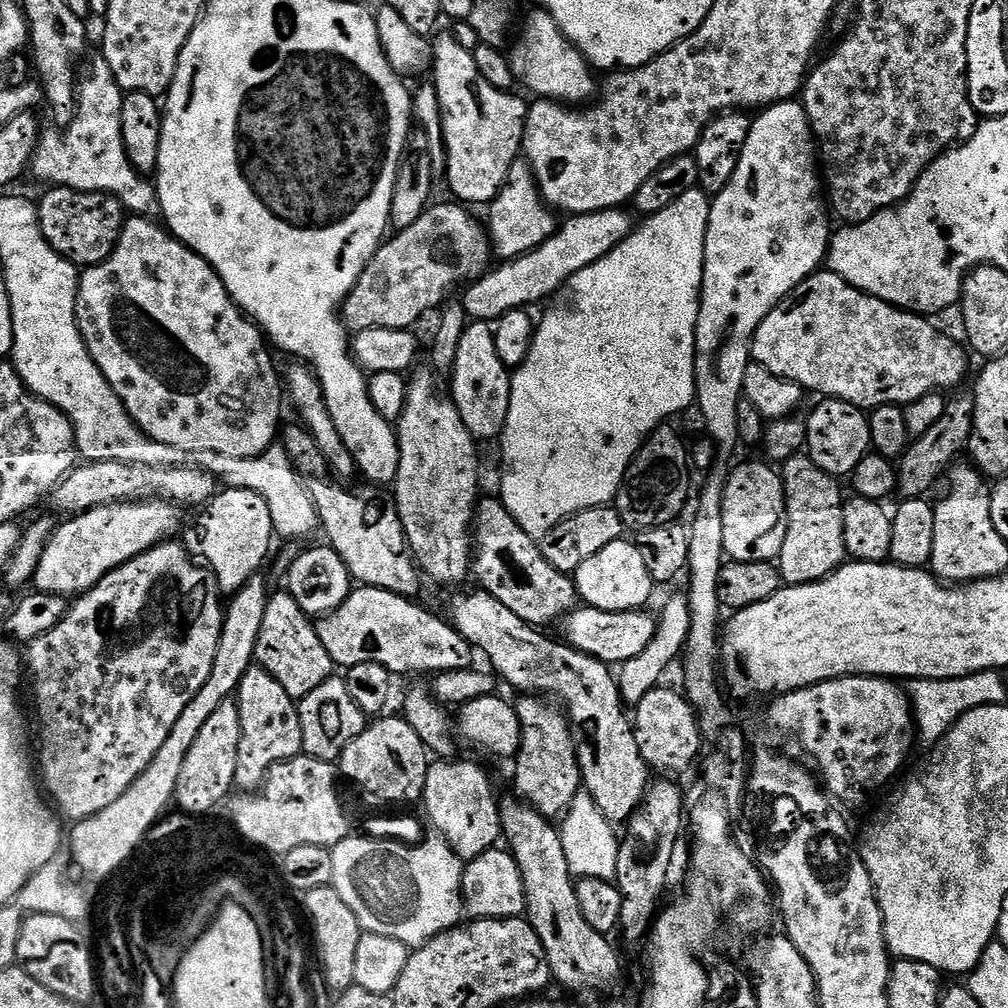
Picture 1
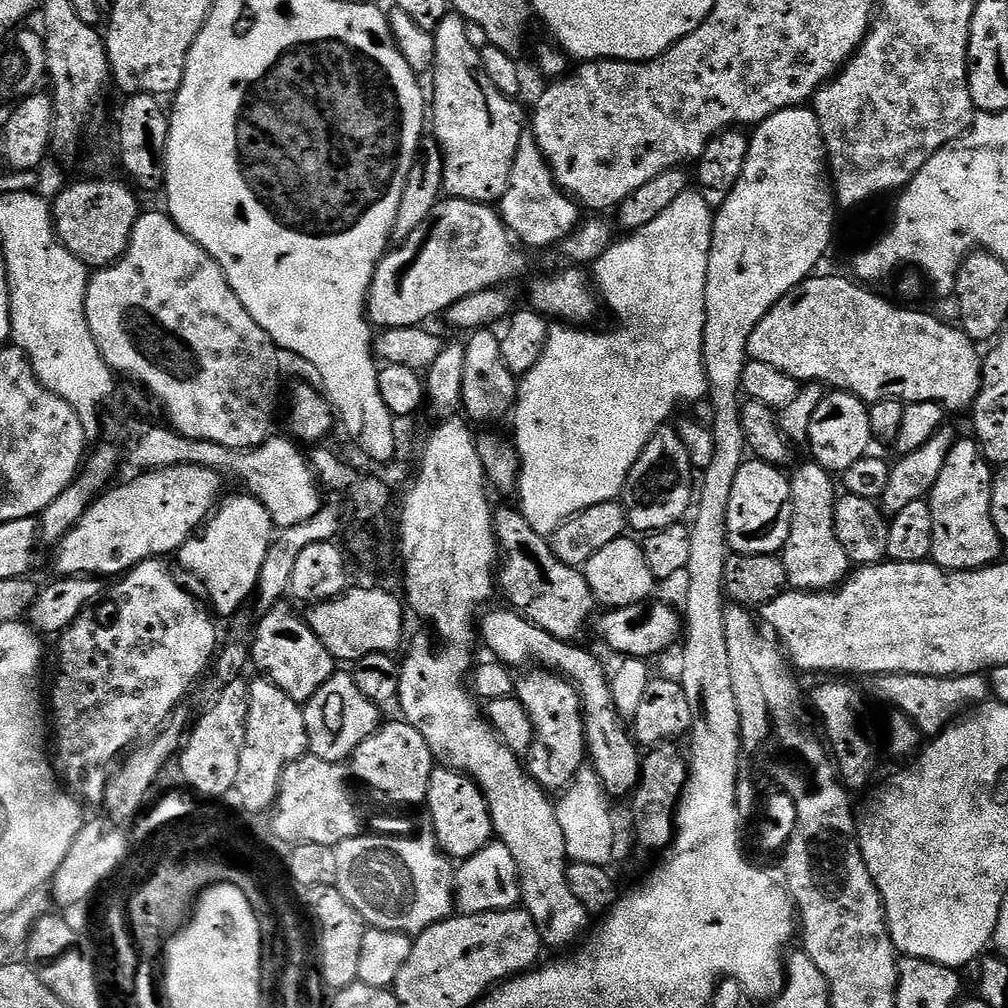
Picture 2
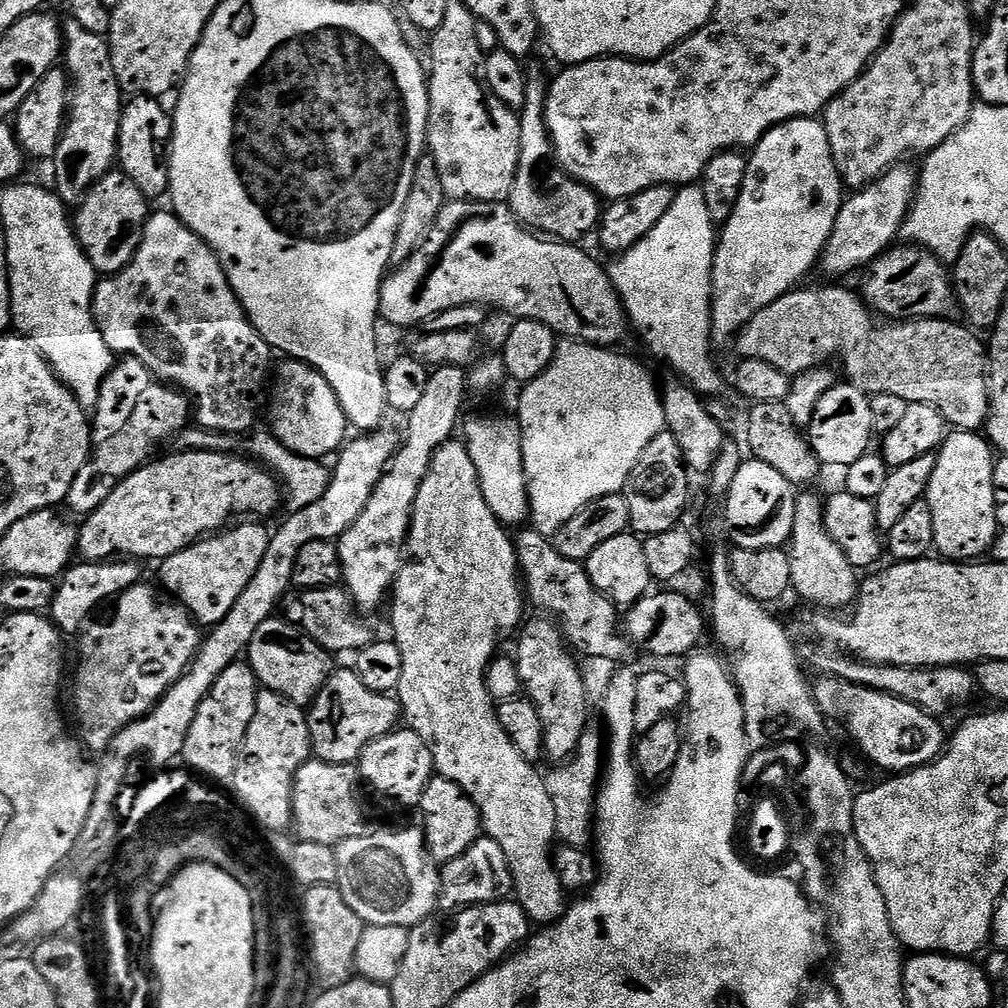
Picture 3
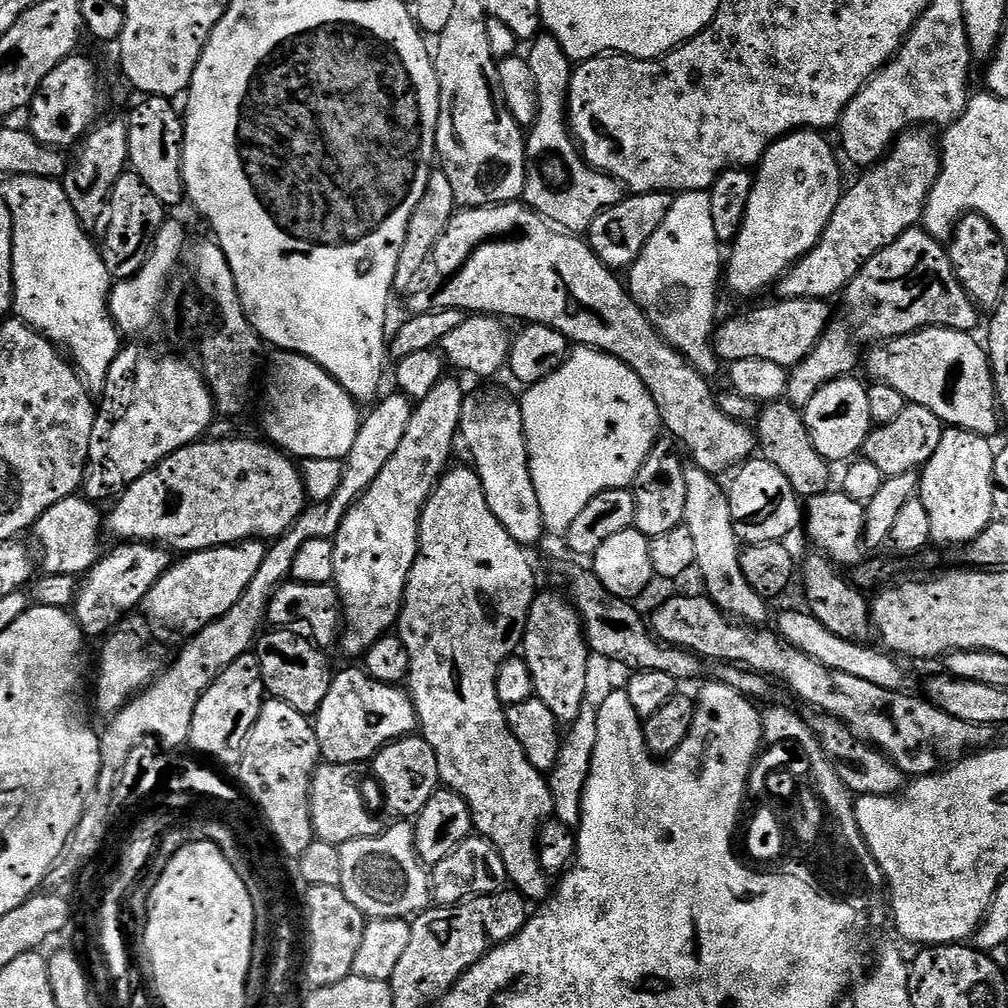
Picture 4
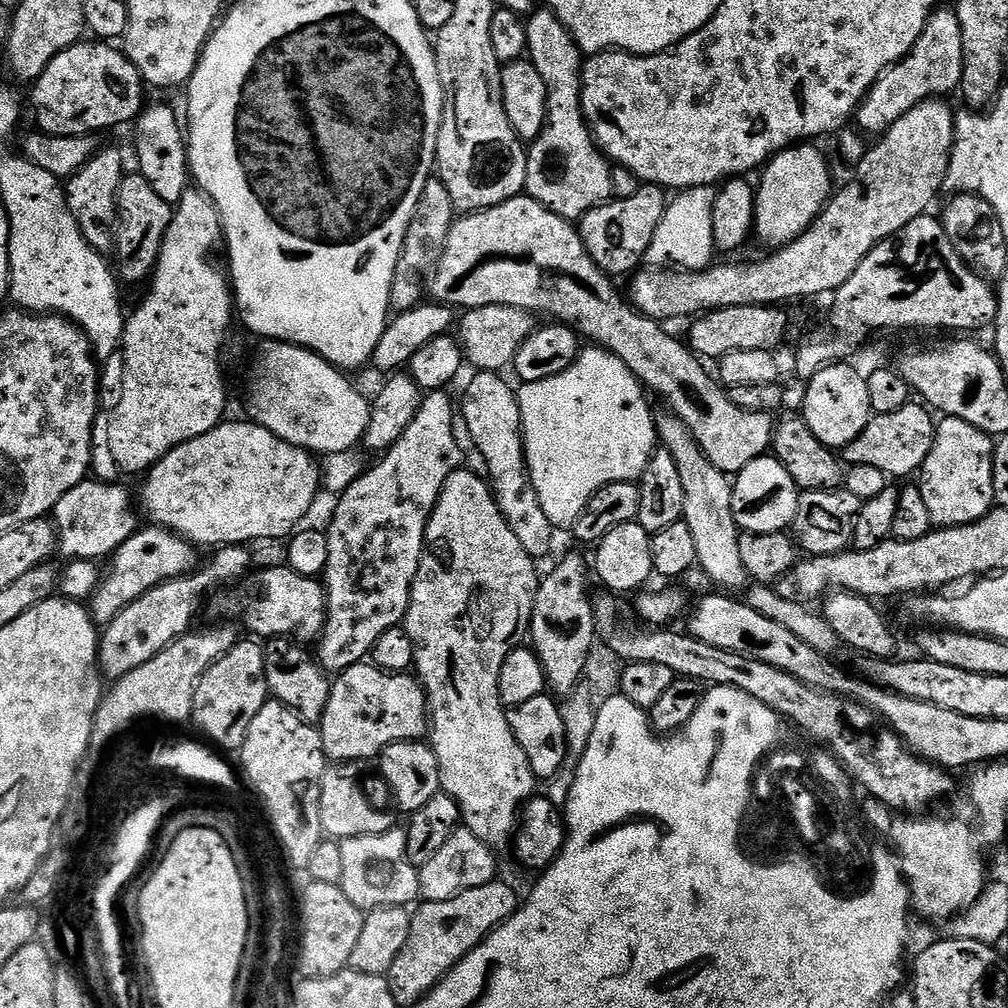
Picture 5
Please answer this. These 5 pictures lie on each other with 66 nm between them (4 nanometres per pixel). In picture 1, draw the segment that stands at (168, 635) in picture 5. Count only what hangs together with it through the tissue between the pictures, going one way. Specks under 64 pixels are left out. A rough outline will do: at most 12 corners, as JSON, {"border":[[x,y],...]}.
{"border":[[225,487],[183,543],[235,594],[274,533],[266,498]]}

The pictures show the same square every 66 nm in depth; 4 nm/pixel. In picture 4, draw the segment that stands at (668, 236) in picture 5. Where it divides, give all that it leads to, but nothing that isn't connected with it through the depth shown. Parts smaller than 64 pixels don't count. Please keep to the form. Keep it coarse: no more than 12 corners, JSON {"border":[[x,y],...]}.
{"border":[[685,192],[626,272],[645,310],[680,327],[705,377],[722,242],[708,192]]}

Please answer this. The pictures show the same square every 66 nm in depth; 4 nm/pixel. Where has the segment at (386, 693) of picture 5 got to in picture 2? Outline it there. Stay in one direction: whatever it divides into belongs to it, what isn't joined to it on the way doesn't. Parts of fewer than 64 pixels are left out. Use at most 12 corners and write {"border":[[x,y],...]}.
{"border":[[337,671],[303,705],[308,752],[339,764],[381,705]]}

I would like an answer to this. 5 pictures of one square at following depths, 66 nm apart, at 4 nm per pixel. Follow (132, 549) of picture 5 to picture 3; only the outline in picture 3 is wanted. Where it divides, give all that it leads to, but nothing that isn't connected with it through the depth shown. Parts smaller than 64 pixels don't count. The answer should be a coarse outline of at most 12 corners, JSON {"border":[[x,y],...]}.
{"border":[[131,558],[73,563],[59,577],[52,623],[68,638],[92,611],[141,583]]}

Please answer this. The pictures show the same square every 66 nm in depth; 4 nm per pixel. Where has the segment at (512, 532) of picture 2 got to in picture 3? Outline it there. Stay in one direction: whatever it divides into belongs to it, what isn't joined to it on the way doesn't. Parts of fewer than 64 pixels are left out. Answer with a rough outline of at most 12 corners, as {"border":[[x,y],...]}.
{"border":[[535,530],[514,543],[527,599],[596,660],[631,661],[621,613]]}

